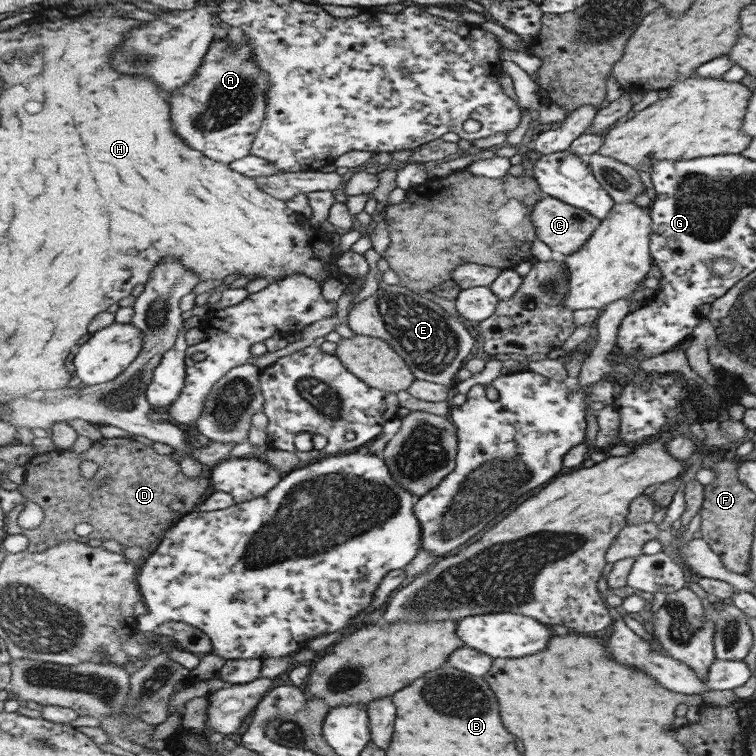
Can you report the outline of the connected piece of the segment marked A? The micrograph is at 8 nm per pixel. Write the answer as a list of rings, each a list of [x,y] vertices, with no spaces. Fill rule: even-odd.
[[[244,34],[242,38],[245,44],[234,46],[229,46],[226,38],[215,40],[193,81],[177,88],[169,100],[173,128],[185,144],[227,165],[250,156],[257,132],[263,127],[267,91],[271,89],[271,74],[257,64],[251,40]]]

